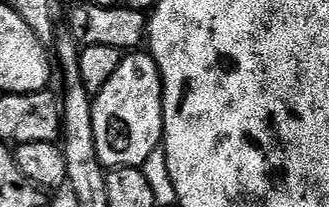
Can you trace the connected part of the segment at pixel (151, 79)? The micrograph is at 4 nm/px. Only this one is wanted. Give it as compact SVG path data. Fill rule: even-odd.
M129 52L122 57L119 68L115 68L115 76L111 76L111 80L107 80L107 84L100 90L93 98L93 139L95 140L95 152L97 159L100 160L102 167L105 168L127 168L128 166L135 166L138 168L144 167L145 161L152 156L153 153L158 153L159 147L163 142L163 135L165 132L165 125L163 124L163 104L161 103L161 73L157 67L157 62L153 58L152 53L145 52Z

